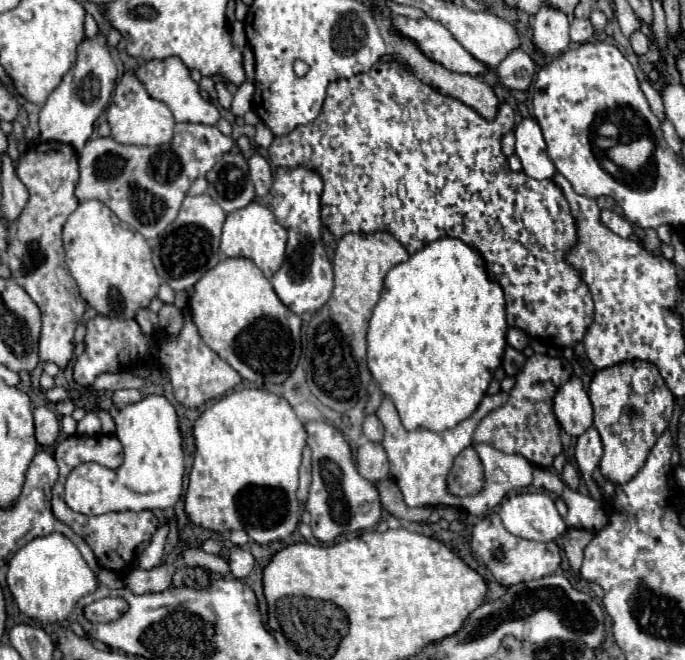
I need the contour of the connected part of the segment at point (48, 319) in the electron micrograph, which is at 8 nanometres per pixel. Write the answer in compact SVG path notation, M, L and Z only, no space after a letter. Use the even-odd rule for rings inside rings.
M42 141L32 145L20 157L16 173L26 185L30 199L16 221L16 233L8 241L8 253L18 259L12 263L12 277L32 297L42 313L40 361L56 363L60 369L64 369L74 353L74 329L86 311L86 303L78 293L78 285L64 265L62 249L62 227L70 213L74 213L78 207L78 199L74 197L78 155L66 143Z

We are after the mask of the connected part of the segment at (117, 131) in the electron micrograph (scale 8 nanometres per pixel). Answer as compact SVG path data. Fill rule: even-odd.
M126 71L114 89L112 101L108 105L108 123L112 137L124 145L162 145L172 139L172 129L176 125L168 105L148 97L144 85L134 77L134 71Z

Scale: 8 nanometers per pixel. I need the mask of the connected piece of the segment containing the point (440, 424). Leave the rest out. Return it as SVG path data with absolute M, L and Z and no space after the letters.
M450 237L448 239L438 239L438 241L428 243L418 253L414 253L408 261L398 263L396 267L392 267L388 271L388 275L384 279L384 291L382 291L380 301L376 303L376 307L372 311L372 319L370 319L370 325L368 325L368 335L366 335L366 341L368 341L368 369L372 373L372 379L378 383L380 391L394 401L394 407L400 415L400 421L408 431L414 431L416 427L424 427L424 429L432 429L432 431L446 431L446 429L456 427L460 421L468 419L476 411L480 399L484 397L484 393L488 389L488 383L490 383L496 367L502 361L504 347L506 347L506 329L508 329L508 325L506 325L506 313L504 313L504 293L502 293L498 283L488 279L482 257L474 249L464 245L460 239L450 239Z

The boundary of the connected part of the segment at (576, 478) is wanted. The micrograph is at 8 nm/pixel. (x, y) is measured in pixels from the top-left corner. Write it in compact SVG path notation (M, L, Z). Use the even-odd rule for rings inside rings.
M566 463L564 465L564 471L562 471L562 481L572 489L572 491L576 491L578 489L578 483L580 483L580 475L578 475L578 471L570 465L570 463Z

